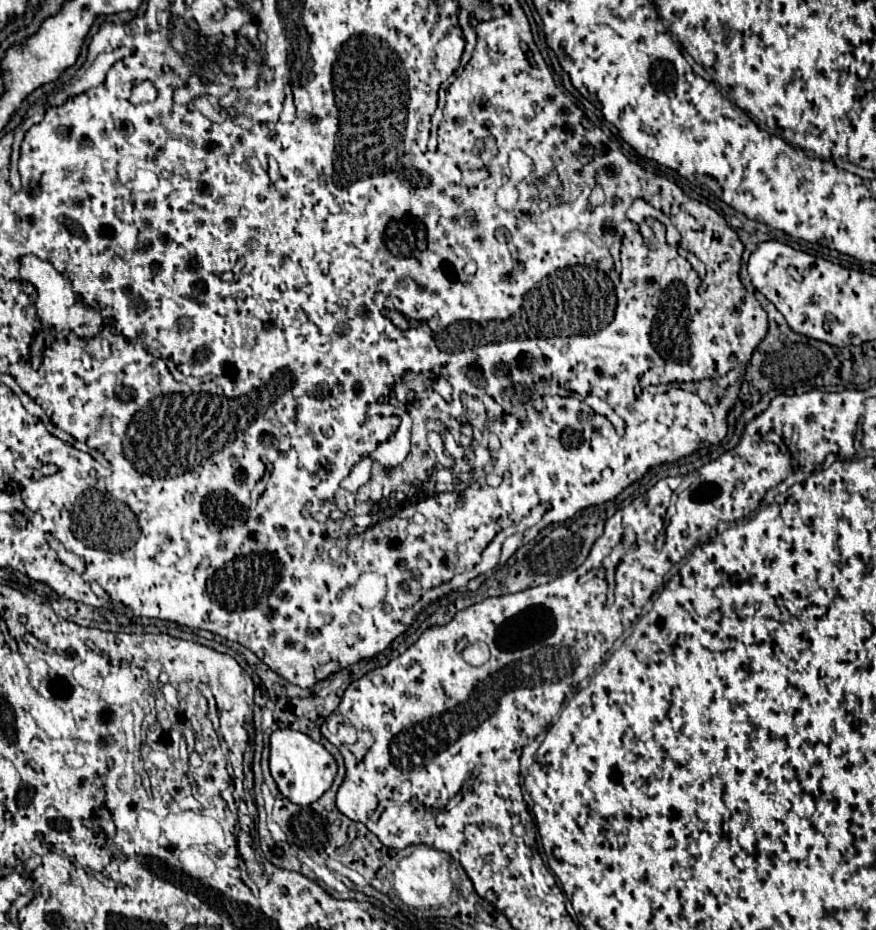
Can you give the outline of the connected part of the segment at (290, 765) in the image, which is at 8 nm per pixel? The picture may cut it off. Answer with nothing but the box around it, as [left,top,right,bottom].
[269,730,337,806]

